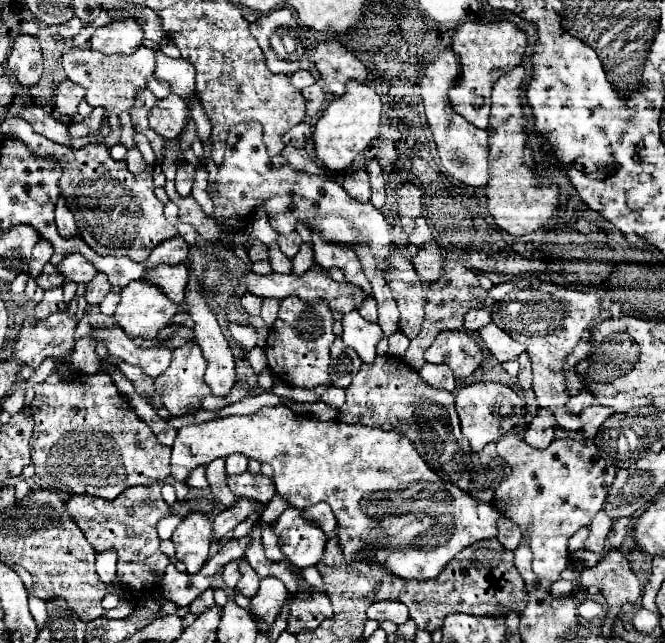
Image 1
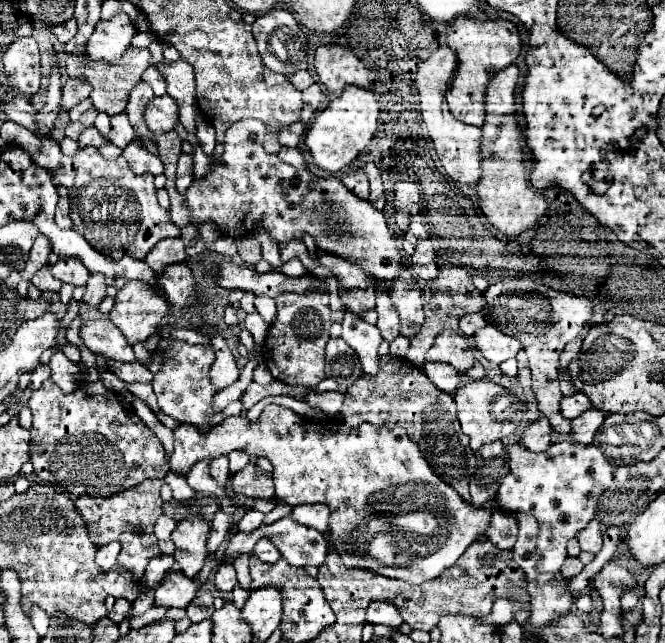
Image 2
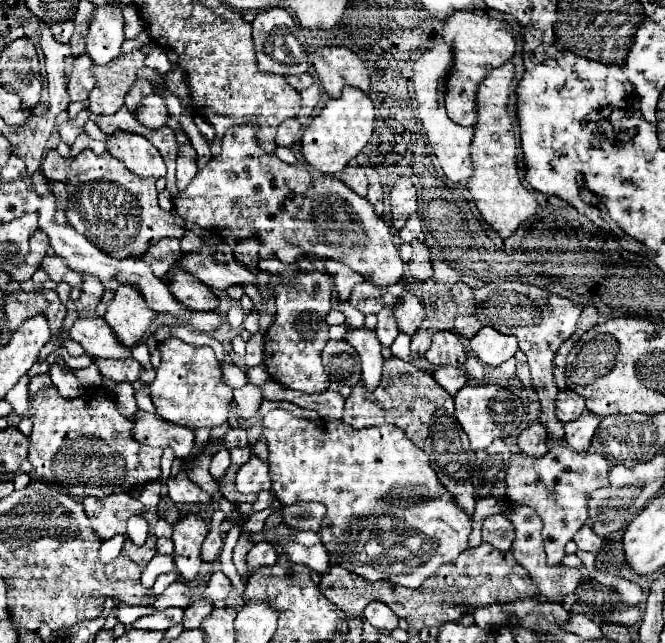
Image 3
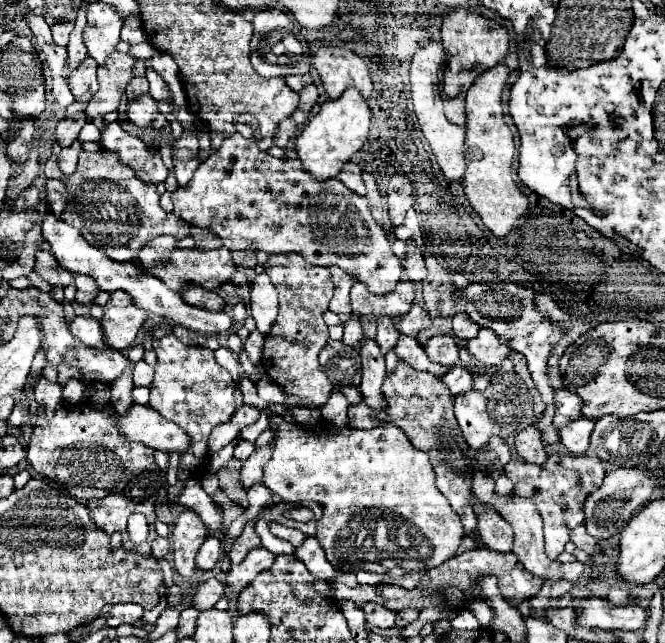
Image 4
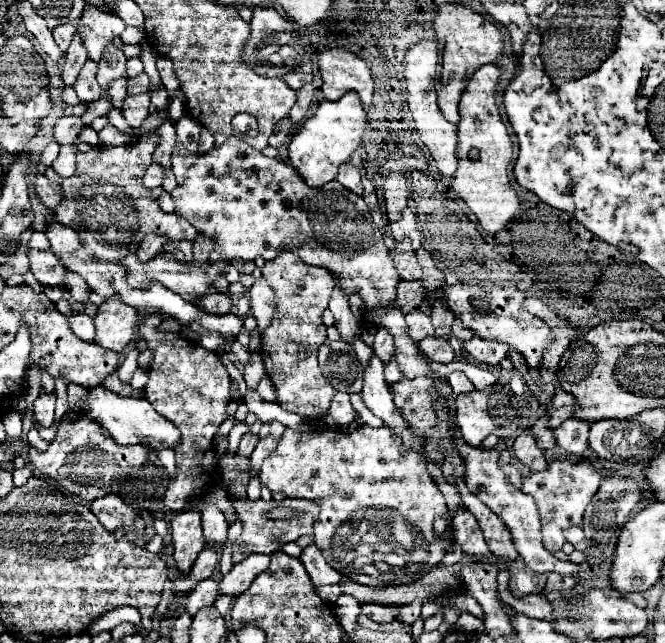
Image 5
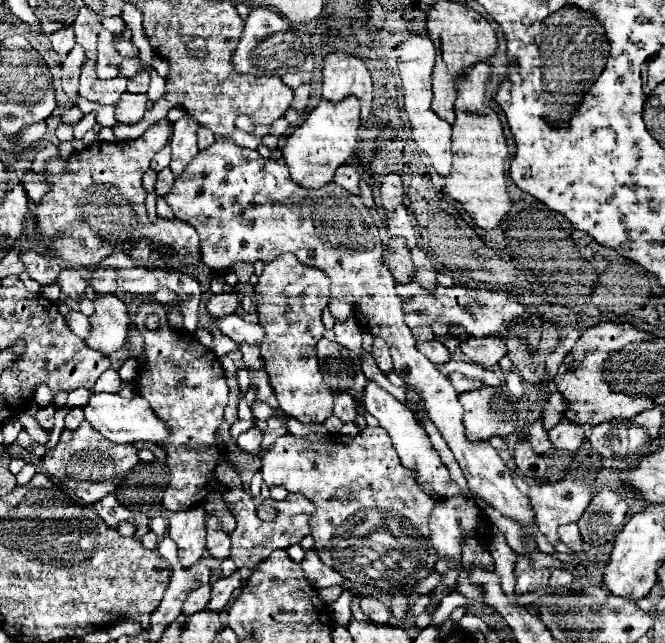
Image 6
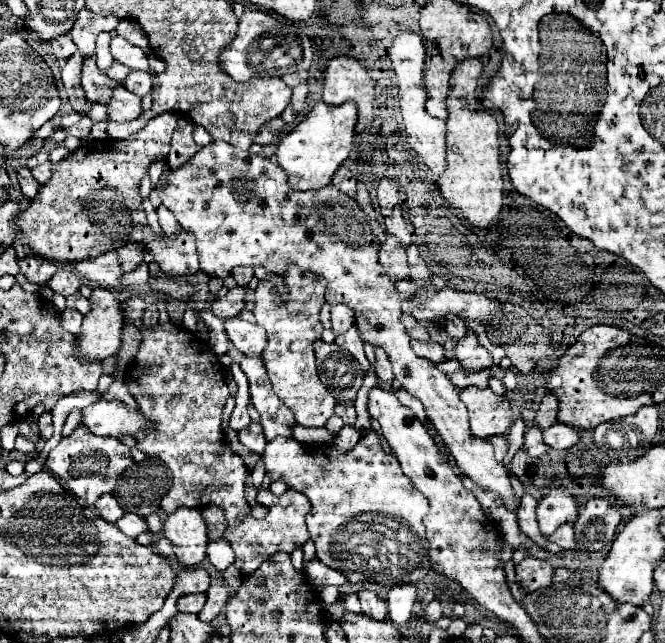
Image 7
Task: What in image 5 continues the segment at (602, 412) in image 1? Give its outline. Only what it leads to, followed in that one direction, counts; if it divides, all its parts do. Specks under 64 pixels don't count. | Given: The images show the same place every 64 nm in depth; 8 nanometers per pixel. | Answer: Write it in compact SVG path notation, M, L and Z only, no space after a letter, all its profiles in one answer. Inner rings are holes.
M568 418L554 428L554 440L566 452L582 454L588 448L588 428L590 424L578 424L578 420Z

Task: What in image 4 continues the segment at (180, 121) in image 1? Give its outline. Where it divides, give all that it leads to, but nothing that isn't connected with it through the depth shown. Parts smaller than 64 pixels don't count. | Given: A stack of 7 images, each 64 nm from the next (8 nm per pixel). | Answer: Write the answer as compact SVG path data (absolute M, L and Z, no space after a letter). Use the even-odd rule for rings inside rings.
M142 94L136 100L130 100L126 106L126 116L136 126L150 126L152 116L158 112L156 100L150 94Z

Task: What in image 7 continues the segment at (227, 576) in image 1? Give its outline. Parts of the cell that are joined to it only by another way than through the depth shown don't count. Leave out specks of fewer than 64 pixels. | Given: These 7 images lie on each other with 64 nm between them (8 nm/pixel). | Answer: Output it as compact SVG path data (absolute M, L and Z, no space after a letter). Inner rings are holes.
M186 594L186 596L178 598L176 608L178 608L178 612L184 612L184 614L198 614L202 610L204 602L206 602L204 594Z

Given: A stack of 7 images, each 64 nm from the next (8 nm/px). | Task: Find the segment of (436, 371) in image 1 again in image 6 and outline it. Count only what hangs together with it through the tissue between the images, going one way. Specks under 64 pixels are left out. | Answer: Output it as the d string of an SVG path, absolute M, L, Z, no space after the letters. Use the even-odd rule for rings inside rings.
M450 374L450 382L452 382L452 386L456 388L458 394L468 392L468 390L479 389L482 386L480 380L470 380L470 378L462 376L462 374Z

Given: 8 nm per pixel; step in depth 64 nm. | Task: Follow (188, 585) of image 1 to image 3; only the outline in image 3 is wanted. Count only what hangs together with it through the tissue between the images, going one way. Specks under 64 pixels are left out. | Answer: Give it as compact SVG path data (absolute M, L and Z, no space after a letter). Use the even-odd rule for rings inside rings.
M174 582L164 590L162 596L156 598L156 604L152 610L166 610L170 606L186 608L188 604L190 604L190 588L182 582Z

